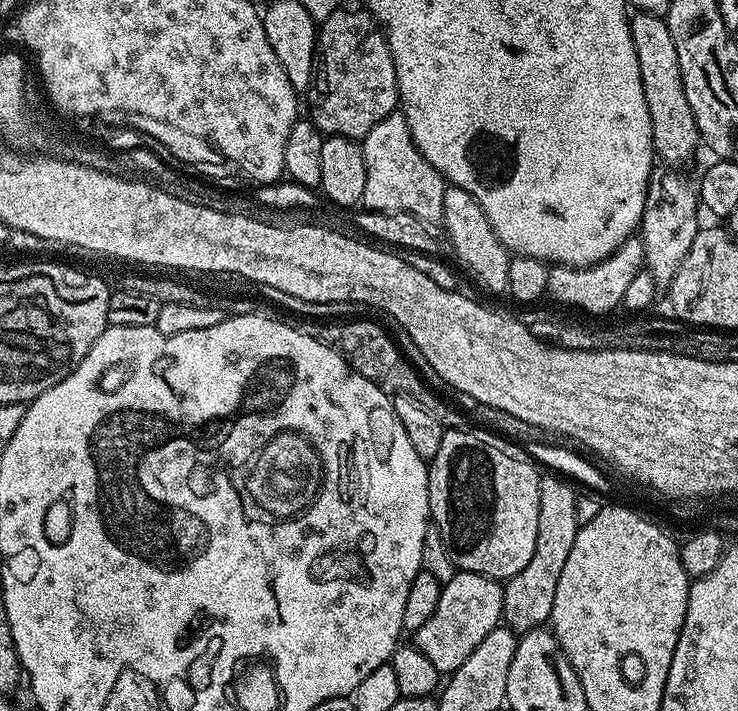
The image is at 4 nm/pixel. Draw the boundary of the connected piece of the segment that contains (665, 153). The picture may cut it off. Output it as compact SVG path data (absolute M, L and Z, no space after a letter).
M637 11L635 15L631 17L632 25L630 26L630 34L634 38L634 50L638 54L638 70L642 74L642 90L646 94L646 106L650 110L650 122L652 123L652 147L654 149L655 155L660 156L665 165L668 166L684 166L688 159L696 152L696 147L701 147L702 141L700 139L700 131L698 130L698 122L694 122L694 110L690 110L690 101L686 99L686 90L682 86L682 66L678 66L678 46L674 46L674 38L670 34L668 29L667 19L663 15L657 14L655 12L642 12Z

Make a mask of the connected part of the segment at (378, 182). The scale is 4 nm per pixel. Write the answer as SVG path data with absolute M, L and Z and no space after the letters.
M392 112L362 141L366 162L366 190L362 201L365 209L373 212L405 212L418 218L425 226L443 225L442 198L446 181L426 162L426 158L414 146L410 126L406 126L403 112Z

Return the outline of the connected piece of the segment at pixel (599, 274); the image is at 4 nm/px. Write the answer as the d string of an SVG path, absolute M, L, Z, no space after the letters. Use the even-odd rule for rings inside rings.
M633 238L618 246L618 250L614 250L614 254L610 254L602 262L588 268L549 267L547 295L553 296L560 304L569 304L570 307L581 308L592 316L600 316L603 312L612 312L623 305L624 295L634 274L638 274L643 268L644 243L639 238Z

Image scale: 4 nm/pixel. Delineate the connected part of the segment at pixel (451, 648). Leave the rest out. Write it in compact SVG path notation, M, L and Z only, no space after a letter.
M456 571L454 578L443 585L438 598L438 610L430 614L430 622L414 633L414 647L422 650L442 674L451 674L474 654L482 638L501 623L504 615L504 589L501 581L473 572Z

